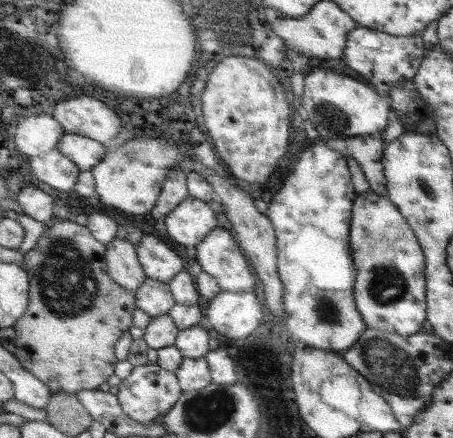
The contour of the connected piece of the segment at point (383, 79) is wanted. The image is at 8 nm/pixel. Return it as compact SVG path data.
M356 26L346 32L342 60L344 66L354 70L368 82L370 88L374 88L378 94L384 94L388 98L388 92L394 88L402 88L406 82L410 82L418 70L418 62L422 60L422 38L420 36L390 36L386 32L378 32L372 28Z

